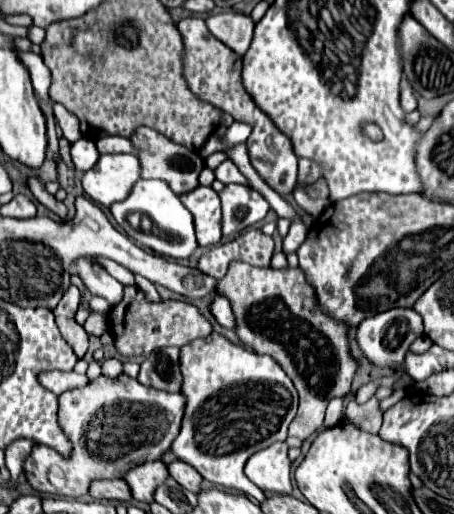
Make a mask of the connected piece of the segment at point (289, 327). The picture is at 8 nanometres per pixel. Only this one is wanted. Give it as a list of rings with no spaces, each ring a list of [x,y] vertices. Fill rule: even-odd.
[[[235,262],[229,268],[229,274],[219,280],[219,294],[227,296],[233,302],[233,312],[237,314],[237,336],[243,344],[251,346],[257,354],[269,354],[275,358],[287,376],[293,380],[299,392],[299,412],[289,426],[289,436],[301,440],[311,438],[319,432],[325,418],[325,408],[333,396],[345,396],[351,390],[351,378],[357,370],[357,362],[349,356],[347,348],[347,330],[339,322],[333,322],[317,306],[313,288],[305,282],[305,276],[299,268],[253,268],[249,264]]]

